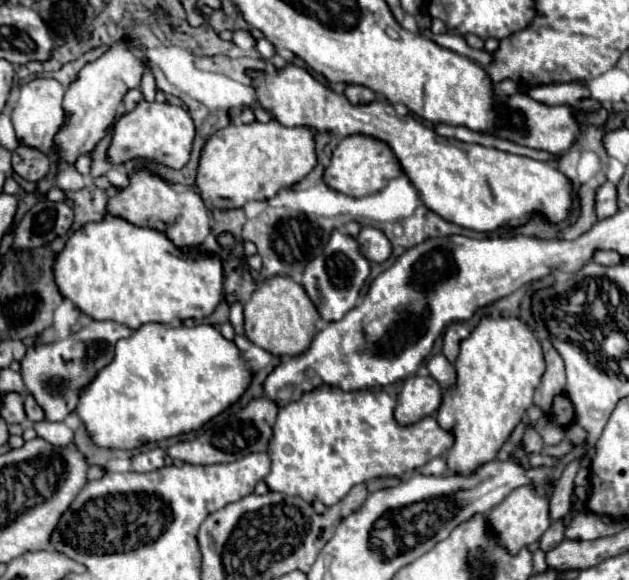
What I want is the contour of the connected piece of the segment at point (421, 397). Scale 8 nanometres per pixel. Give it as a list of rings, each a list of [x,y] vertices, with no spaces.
[[[413,375],[403,383],[397,399],[395,419],[401,425],[411,425],[427,415],[433,415],[441,405],[443,389],[431,375]]]

